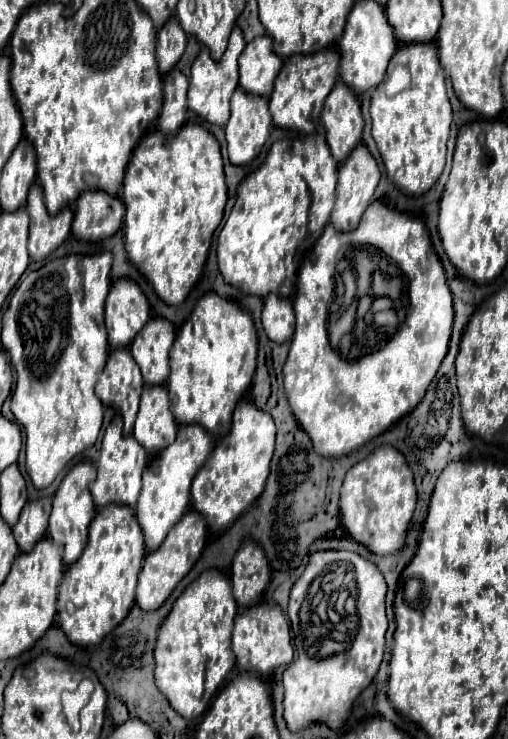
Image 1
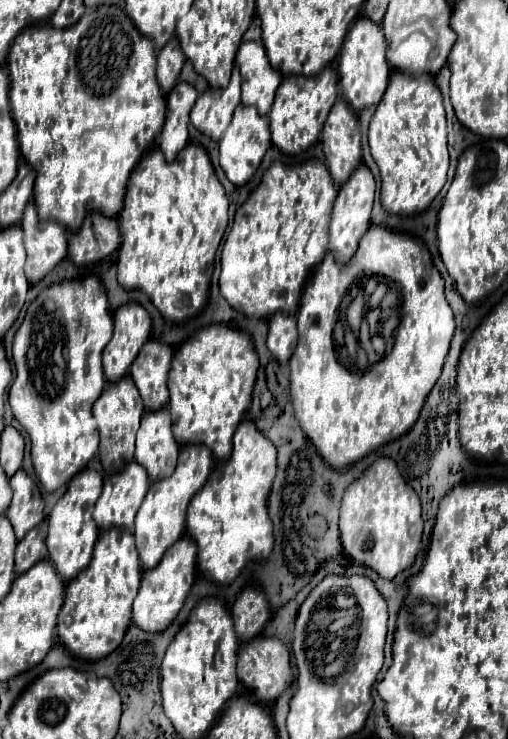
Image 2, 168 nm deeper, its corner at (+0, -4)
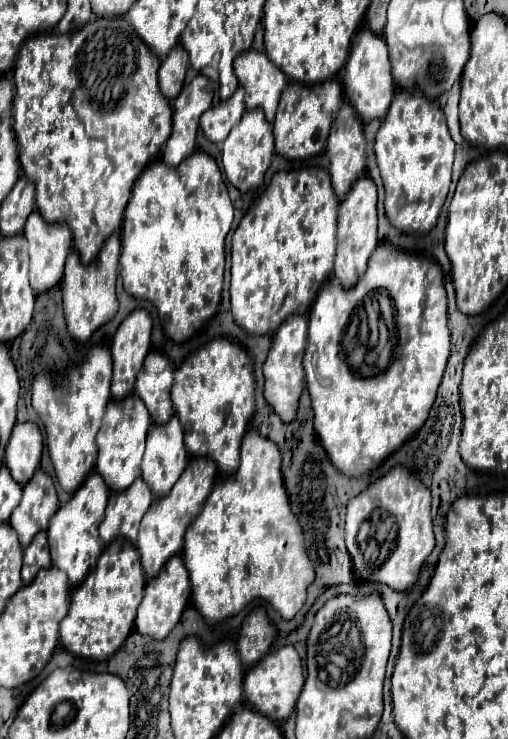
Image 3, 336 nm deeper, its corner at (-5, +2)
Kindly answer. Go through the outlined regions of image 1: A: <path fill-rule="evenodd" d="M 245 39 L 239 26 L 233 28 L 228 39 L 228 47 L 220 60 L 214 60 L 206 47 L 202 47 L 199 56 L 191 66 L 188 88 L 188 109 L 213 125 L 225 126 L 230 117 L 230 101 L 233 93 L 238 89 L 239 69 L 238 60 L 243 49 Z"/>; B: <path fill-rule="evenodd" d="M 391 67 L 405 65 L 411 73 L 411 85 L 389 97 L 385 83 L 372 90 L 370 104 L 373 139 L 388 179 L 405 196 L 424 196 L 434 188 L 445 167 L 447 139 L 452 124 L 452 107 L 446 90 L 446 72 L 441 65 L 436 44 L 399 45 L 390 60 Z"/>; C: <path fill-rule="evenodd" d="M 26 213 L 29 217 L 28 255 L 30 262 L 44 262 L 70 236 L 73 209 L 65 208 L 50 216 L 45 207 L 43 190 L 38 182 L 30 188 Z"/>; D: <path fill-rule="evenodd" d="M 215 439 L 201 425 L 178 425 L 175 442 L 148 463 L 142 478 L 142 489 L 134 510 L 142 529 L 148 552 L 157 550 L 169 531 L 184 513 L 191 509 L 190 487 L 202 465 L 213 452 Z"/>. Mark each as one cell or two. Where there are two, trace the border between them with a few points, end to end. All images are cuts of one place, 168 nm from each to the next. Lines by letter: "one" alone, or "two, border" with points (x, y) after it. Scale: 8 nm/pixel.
A: one
B: one
C: one
D: one

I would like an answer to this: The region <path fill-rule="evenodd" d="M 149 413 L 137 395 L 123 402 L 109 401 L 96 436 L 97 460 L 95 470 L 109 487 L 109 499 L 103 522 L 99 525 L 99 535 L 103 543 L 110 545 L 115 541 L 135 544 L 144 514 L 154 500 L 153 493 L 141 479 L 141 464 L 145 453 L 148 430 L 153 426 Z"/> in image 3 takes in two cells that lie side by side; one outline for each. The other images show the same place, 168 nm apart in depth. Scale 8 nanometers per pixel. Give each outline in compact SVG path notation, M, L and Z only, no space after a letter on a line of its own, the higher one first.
M130 395L130 398L124 399L123 402L109 401L102 418L100 430L98 430L95 439L98 449L95 470L101 476L101 479L104 479L110 493L122 493L128 487L131 487L132 483L135 483L135 479L141 478L145 442L147 442L148 430L153 425L144 402L141 402L137 395Z
M135 479L131 487L122 493L110 493L99 535L103 543L115 541L135 544L144 514L150 509L154 498L143 479Z

